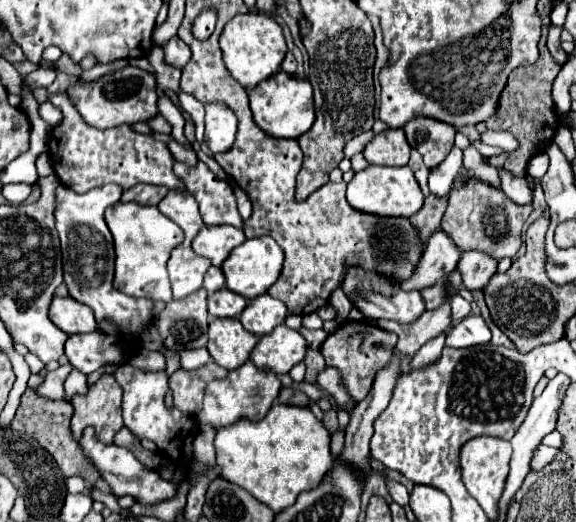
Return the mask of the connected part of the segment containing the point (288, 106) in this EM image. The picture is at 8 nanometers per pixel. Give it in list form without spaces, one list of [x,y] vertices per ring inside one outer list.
[[[278,72],[268,80],[260,82],[254,90],[250,90],[250,110],[254,122],[274,138],[298,138],[308,132],[314,124],[314,102],[312,102],[312,86],[308,80],[296,78],[286,72]]]

